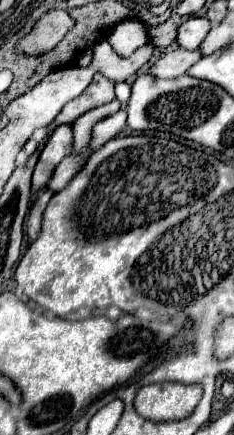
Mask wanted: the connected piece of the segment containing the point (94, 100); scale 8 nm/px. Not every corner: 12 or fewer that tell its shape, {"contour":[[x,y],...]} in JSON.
{"contour":[[96,73],[80,97],[64,105],[56,127],[114,99],[114,81]]}

